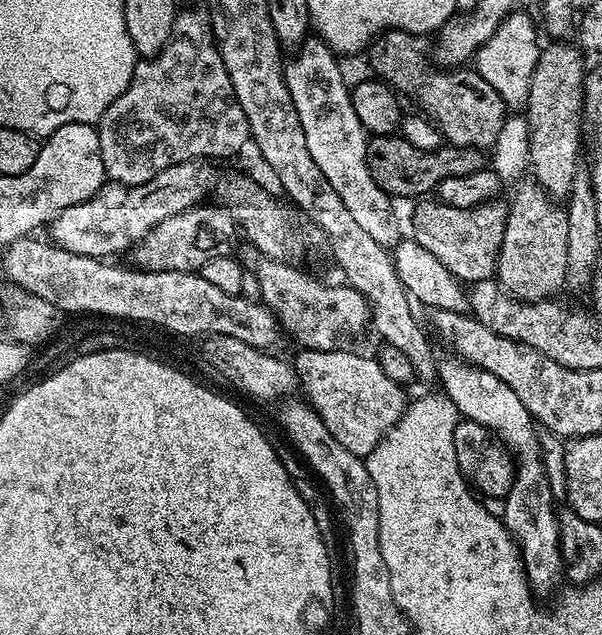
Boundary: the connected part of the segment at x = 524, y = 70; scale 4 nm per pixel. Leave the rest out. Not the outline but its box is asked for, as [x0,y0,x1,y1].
[474,16,541,108]

